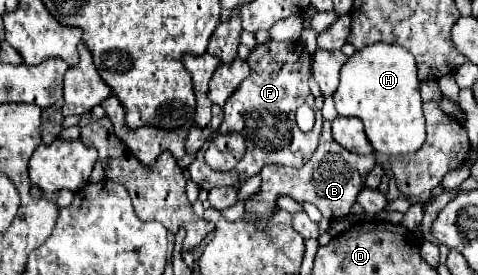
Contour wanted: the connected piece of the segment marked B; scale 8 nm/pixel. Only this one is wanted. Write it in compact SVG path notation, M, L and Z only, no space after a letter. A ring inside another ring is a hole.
M323 121L323 131L319 137L319 147L313 153L313 165L307 163L301 169L267 165L261 171L261 187L245 201L245 219L265 219L273 217L277 211L277 199L281 195L289 195L299 203L313 203L323 213L325 219L339 219L351 213L359 191L365 185L365 177L375 167L375 155L355 155L345 151L331 137L331 123Z

